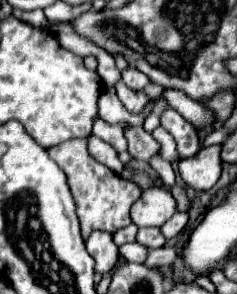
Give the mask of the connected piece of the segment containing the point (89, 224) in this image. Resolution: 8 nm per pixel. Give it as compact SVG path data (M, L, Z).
M74 138L64 144L58 144L56 148L50 148L48 154L68 176L68 186L78 206L78 220L80 220L84 238L88 238L92 230L104 230L114 234L132 222L130 206L140 198L142 194L140 188L136 188L134 184L128 184L124 178L114 174L108 166L92 158L88 154L88 142L84 138Z

